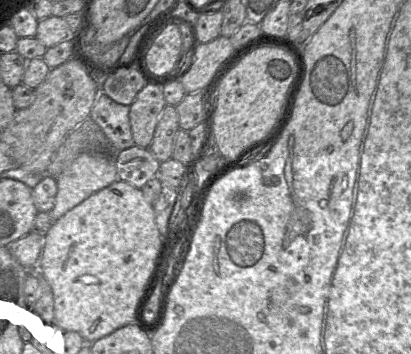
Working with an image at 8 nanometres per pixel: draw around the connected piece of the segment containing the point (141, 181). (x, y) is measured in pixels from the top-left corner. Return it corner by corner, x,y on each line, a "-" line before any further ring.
133,146
115,156
118,180
141,189
149,180
158,177
160,162
148,148

